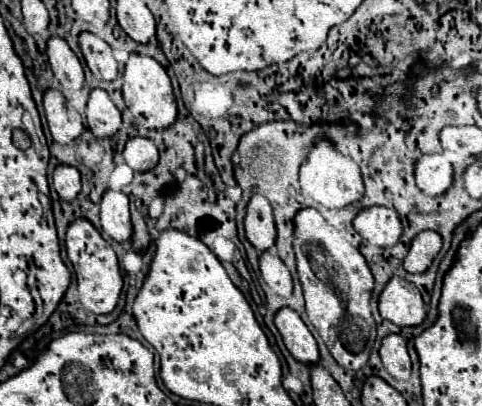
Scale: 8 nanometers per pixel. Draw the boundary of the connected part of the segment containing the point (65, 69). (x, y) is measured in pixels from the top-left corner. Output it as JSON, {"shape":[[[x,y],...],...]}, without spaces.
{"shape":[[[51,37],[47,41],[47,55],[57,81],[67,91],[79,91],[83,87],[83,67],[67,41],[61,37]]]}

